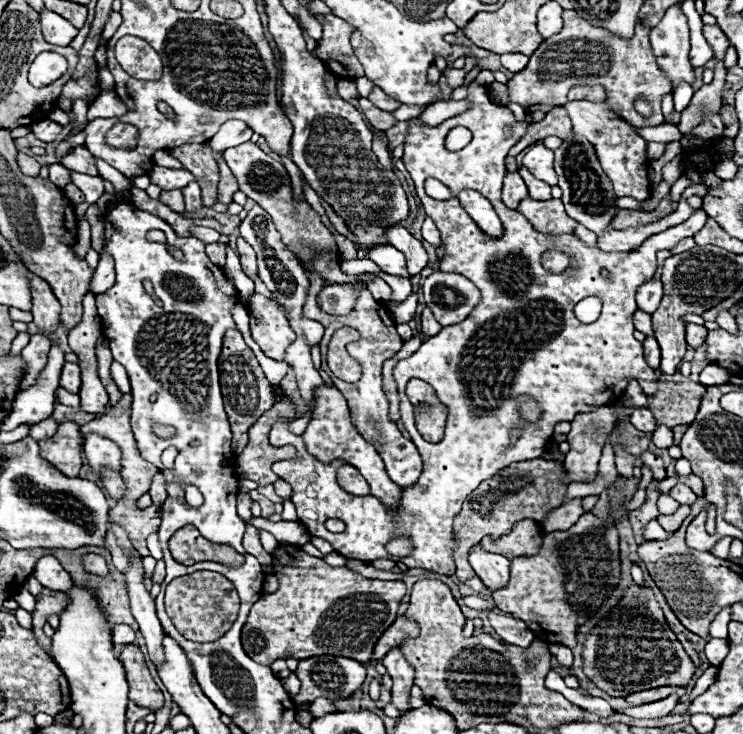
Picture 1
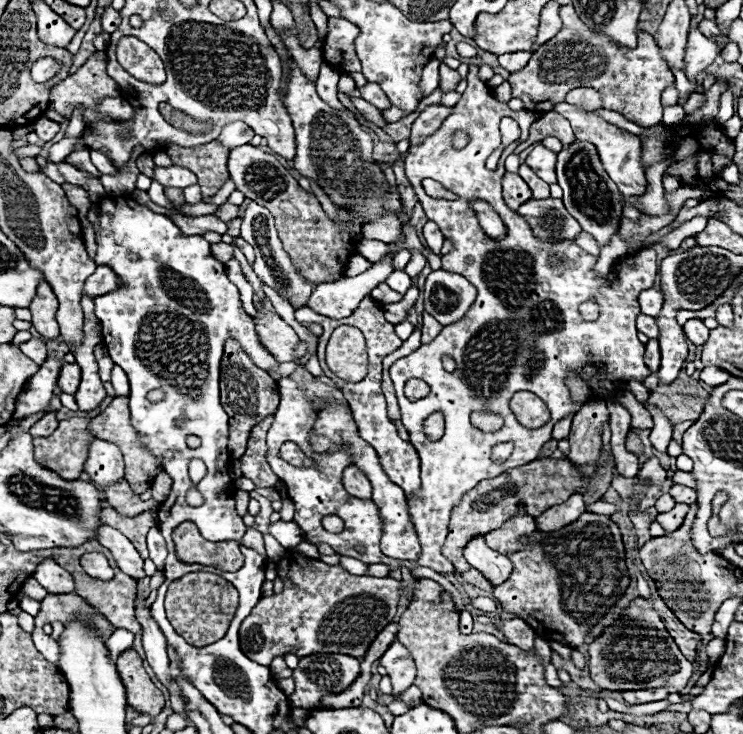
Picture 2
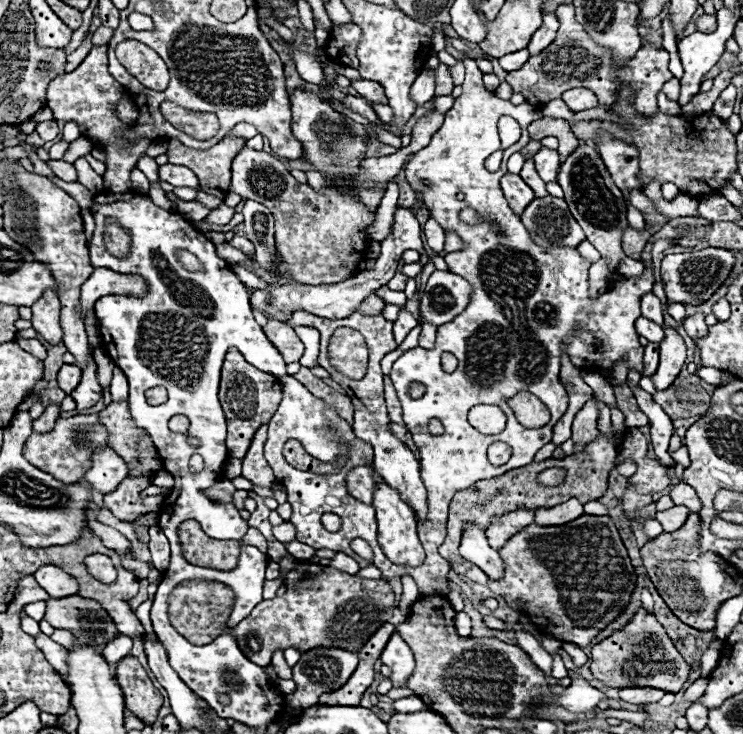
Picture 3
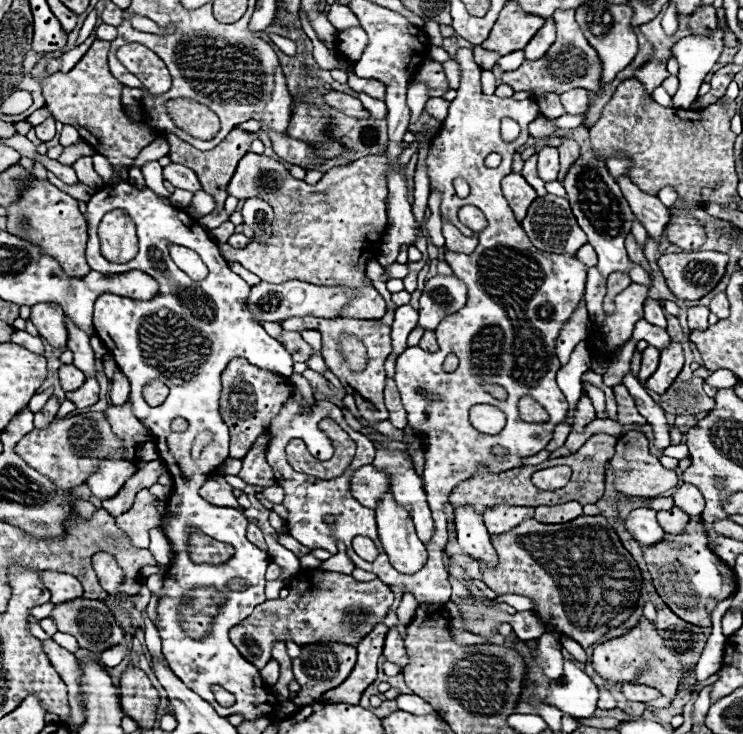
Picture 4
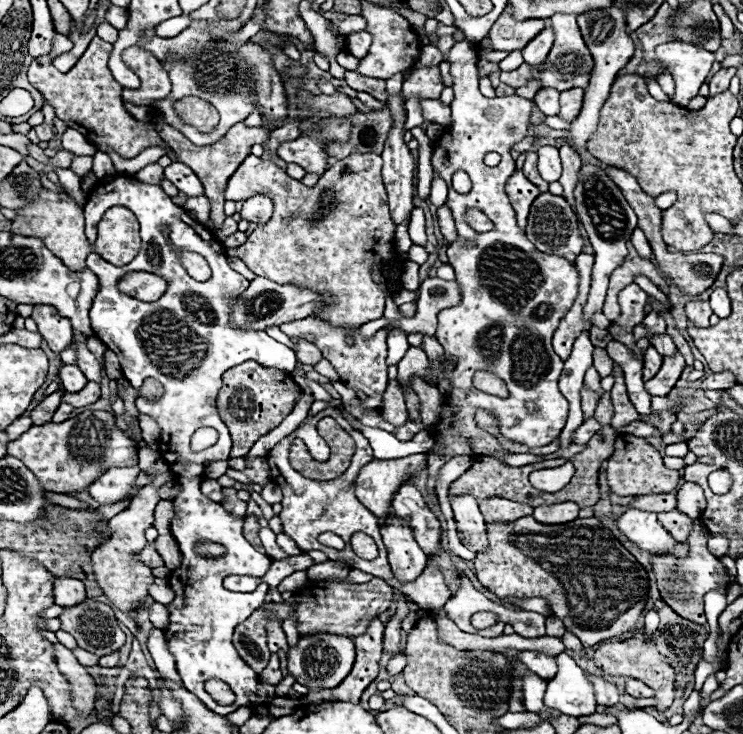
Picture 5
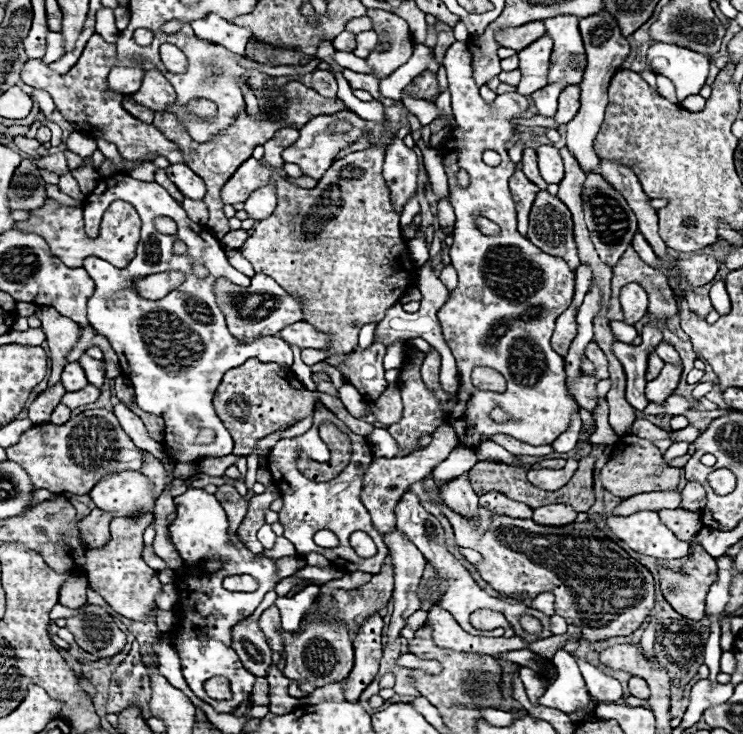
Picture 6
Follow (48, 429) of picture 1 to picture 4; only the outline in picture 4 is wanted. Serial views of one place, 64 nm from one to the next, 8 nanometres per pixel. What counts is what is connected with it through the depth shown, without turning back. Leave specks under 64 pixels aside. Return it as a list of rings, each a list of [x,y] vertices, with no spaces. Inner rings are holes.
[[[52,396],[52,398],[44,404],[44,408],[42,408],[40,412],[36,412],[36,414],[34,414],[34,426],[36,426],[36,428],[46,428],[46,426],[56,418],[58,406],[60,406],[58,398],[56,398],[56,396]]]

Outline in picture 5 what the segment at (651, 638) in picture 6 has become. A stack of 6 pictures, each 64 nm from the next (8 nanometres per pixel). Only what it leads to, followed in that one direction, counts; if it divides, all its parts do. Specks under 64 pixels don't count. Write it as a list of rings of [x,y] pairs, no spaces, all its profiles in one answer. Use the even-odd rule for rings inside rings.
[[[647,610],[644,615],[644,622],[645,622],[645,634],[649,637],[652,633],[654,633],[658,629],[659,625],[659,617],[656,611],[654,610]]]

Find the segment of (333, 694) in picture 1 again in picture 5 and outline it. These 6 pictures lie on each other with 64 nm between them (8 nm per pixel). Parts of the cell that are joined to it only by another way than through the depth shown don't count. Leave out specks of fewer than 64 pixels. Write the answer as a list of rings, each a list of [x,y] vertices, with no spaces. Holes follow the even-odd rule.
[[[328,632],[304,634],[288,650],[288,674],[294,676],[296,682],[308,686],[310,690],[336,688],[350,674],[352,664],[354,664],[354,642],[348,636],[334,636]]]

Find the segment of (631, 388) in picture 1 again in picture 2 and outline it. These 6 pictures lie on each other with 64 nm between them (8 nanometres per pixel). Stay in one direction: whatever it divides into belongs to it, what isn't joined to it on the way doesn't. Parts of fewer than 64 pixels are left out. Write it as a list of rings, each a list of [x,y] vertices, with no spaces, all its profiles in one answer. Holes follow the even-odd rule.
[[[630,379],[626,384],[626,389],[630,390],[632,394],[634,394],[635,398],[638,400],[638,402],[642,403],[644,401],[647,401],[649,397],[649,391],[645,386],[638,382],[635,379]]]

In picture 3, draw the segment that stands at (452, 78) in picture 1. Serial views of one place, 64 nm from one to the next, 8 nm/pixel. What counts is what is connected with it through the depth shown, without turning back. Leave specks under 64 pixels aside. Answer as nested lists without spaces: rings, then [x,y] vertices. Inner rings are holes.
[[[438,64],[434,68],[434,82],[436,82],[436,88],[434,88],[436,96],[448,96],[452,92],[454,82],[452,82],[452,76],[450,76],[446,64]]]

